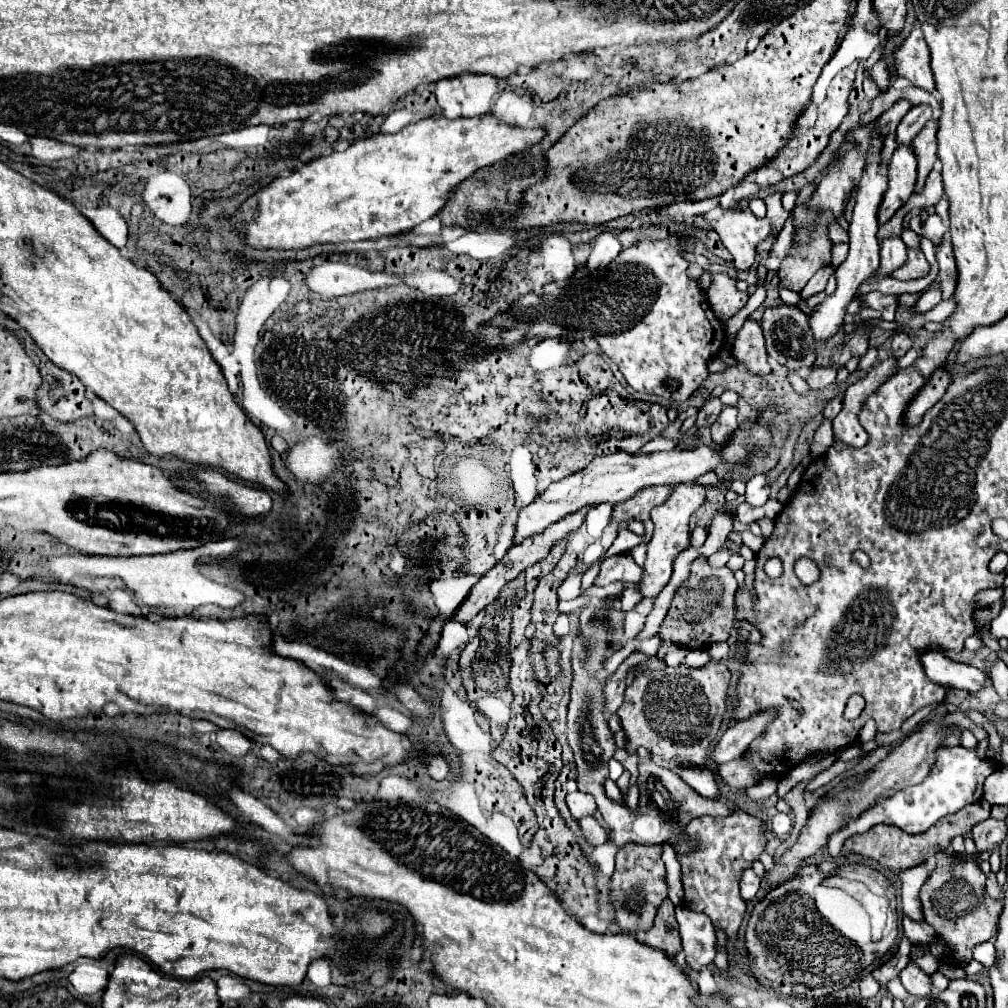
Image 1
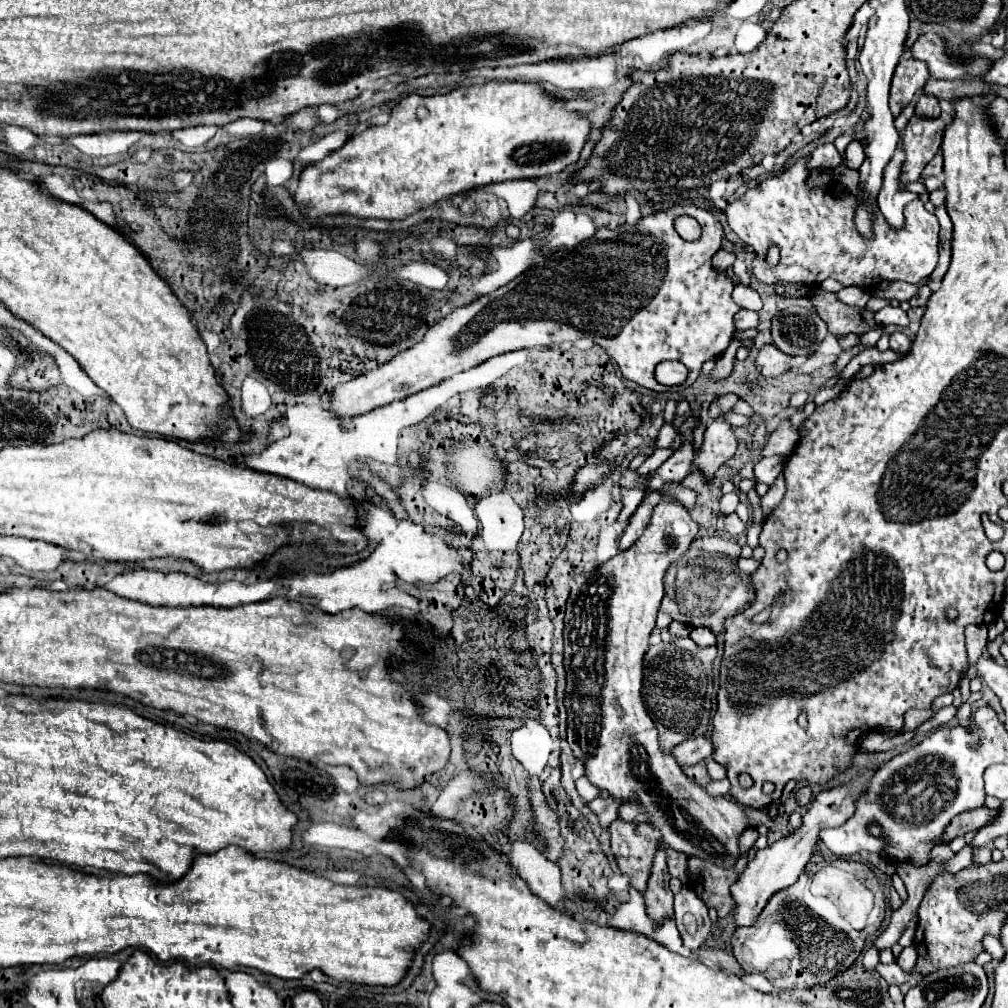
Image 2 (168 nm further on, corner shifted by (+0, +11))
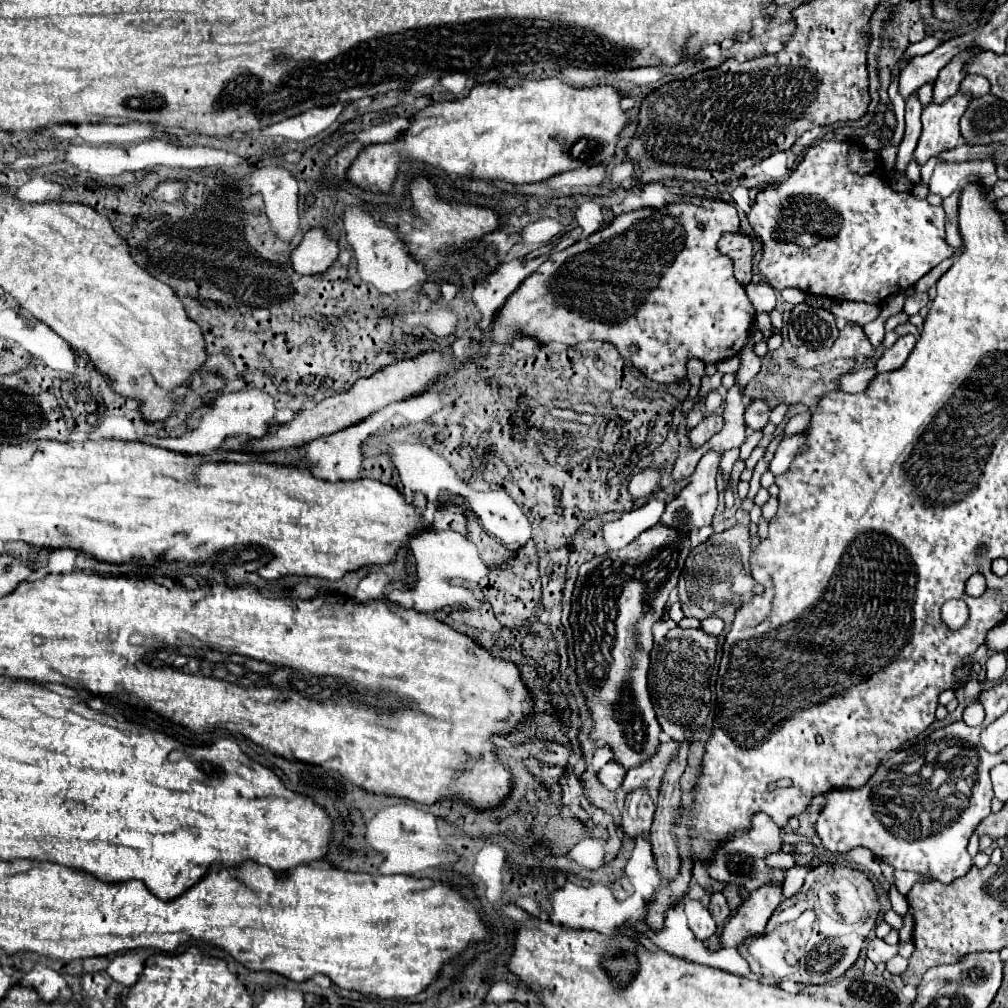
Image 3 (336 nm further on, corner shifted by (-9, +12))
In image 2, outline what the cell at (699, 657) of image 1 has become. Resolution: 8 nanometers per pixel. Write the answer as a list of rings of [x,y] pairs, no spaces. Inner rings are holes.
[[[692,628],[692,630],[690,630],[690,638],[692,638],[698,646],[702,646],[702,648],[706,648],[706,646],[710,646],[710,644],[716,644],[714,634],[712,634],[710,630],[706,630],[706,628]]]

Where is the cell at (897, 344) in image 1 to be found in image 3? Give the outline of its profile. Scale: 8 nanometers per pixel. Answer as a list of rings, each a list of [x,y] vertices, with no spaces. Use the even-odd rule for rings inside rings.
[[[903,335],[903,337],[899,337],[893,347],[885,349],[885,353],[883,353],[883,357],[877,361],[875,369],[877,369],[879,373],[881,373],[881,371],[895,371],[895,369],[899,369],[899,367],[907,361],[907,357],[909,357],[909,353],[913,351],[915,343],[917,343],[917,337],[915,337],[915,335]]]

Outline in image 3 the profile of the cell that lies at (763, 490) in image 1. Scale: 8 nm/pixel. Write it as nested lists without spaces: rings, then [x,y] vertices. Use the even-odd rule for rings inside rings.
[[[797,433],[793,437],[785,437],[779,443],[777,451],[775,451],[775,457],[773,457],[771,465],[769,465],[769,471],[775,477],[781,475],[781,473],[785,473],[787,467],[791,465],[791,461],[793,461],[793,457],[799,455],[799,453],[803,453],[803,449],[807,449],[807,435],[805,433]]]

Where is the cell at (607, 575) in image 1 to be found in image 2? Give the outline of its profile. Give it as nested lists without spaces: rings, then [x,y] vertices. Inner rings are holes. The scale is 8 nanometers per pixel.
[[[652,492],[650,496],[646,496],[642,500],[642,504],[638,506],[638,510],[634,512],[634,516],[628,520],[628,524],[624,528],[624,536],[622,536],[620,544],[618,544],[618,552],[628,550],[638,540],[638,536],[642,536],[642,532],[646,530],[646,526],[650,522],[650,514],[652,514],[654,506],[660,502],[660,498],[662,498],[662,494]]]

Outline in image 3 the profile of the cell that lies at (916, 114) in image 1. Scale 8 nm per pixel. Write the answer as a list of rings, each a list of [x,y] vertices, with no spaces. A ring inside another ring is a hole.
[[[967,75],[961,83],[961,91],[965,89],[967,93],[975,95],[975,97],[981,97],[981,95],[987,95],[989,93],[989,81],[983,77],[983,75]]]

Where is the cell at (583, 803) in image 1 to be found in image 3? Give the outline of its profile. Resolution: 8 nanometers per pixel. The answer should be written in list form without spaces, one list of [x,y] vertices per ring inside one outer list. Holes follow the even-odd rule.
[[[609,761],[609,763],[599,771],[599,779],[601,779],[601,783],[603,783],[607,789],[615,791],[615,789],[619,789],[619,785],[623,783],[625,773],[627,773],[627,771],[623,769],[623,765],[619,765],[617,761]]]

